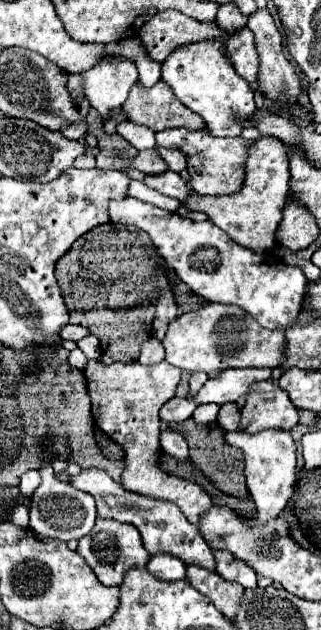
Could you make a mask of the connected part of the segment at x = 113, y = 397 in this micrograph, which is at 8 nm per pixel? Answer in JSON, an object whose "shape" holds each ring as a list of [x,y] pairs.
{"shape":[[[89,360],[85,368],[87,390],[91,396],[91,412],[95,424],[125,451],[124,461],[127,464],[125,476],[121,480],[125,490],[145,494],[157,500],[169,500],[181,508],[185,518],[199,526],[199,518],[213,506],[209,494],[195,482],[177,478],[173,474],[161,472],[157,466],[159,452],[159,432],[161,406],[175,396],[175,388],[181,378],[181,370],[169,362],[159,362],[155,366],[143,366],[139,362],[113,362],[111,366]]]}

